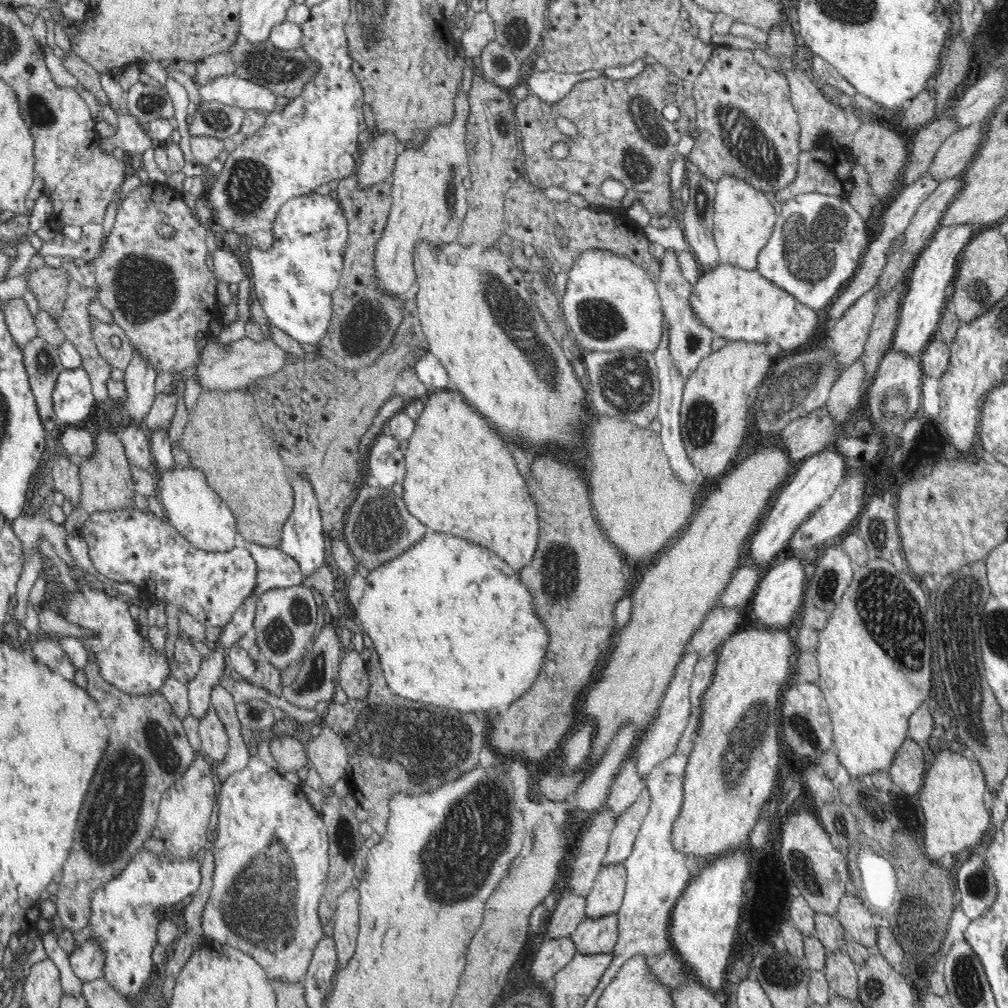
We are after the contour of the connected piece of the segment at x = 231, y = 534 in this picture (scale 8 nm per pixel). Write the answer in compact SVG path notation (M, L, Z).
M174 464L172 471L163 473L160 477L160 473L155 473L154 478L156 482L156 496L162 503L166 517L169 523L194 547L200 550L207 550L207 552L226 552L226 550L232 550L234 544L236 544L236 517L233 512L228 508L228 505L216 494L204 473L195 466L188 466L186 468L178 467Z

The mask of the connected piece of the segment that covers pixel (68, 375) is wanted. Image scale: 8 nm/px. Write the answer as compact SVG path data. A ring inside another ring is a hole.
M84 368L64 369L59 374L54 392L53 408L61 425L89 425L98 406L90 379Z

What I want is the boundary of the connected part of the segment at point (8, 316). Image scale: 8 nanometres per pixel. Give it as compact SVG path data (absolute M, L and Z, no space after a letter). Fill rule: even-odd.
M24 299L11 300L5 306L3 313L5 314L5 323L9 328L10 335L16 341L16 345L24 352L33 338L37 336L35 320L30 315Z

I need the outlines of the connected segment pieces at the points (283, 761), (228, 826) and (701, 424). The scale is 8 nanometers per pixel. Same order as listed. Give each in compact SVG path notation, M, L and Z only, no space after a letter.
M271 736L269 747L274 759L285 771L298 773L298 770L303 766L306 768L310 765L309 758L306 756L305 746L302 746L294 738Z
M250 756L247 766L235 773L231 774L223 785L218 785L218 826L215 832L214 846L211 851L214 854L214 884L212 891L208 896L208 900L204 905L203 915L201 918L201 926L203 934L211 941L228 946L235 947L240 952L246 952L248 957L252 957L256 963L260 964L265 970L267 977L272 980L283 980L284 982L305 982L305 973L311 964L314 948L318 944L318 940L322 938L324 930L322 930L320 912L320 898L327 889L328 873L329 873L329 846L327 829L321 815L308 802L308 798L304 795L300 786L284 779L277 771L268 767L260 757Z
M729 341L721 350L704 358L698 369L686 379L680 410L680 435L691 463L701 472L701 479L720 478L733 468L732 460L742 448L750 414L748 400L772 368L768 345Z

